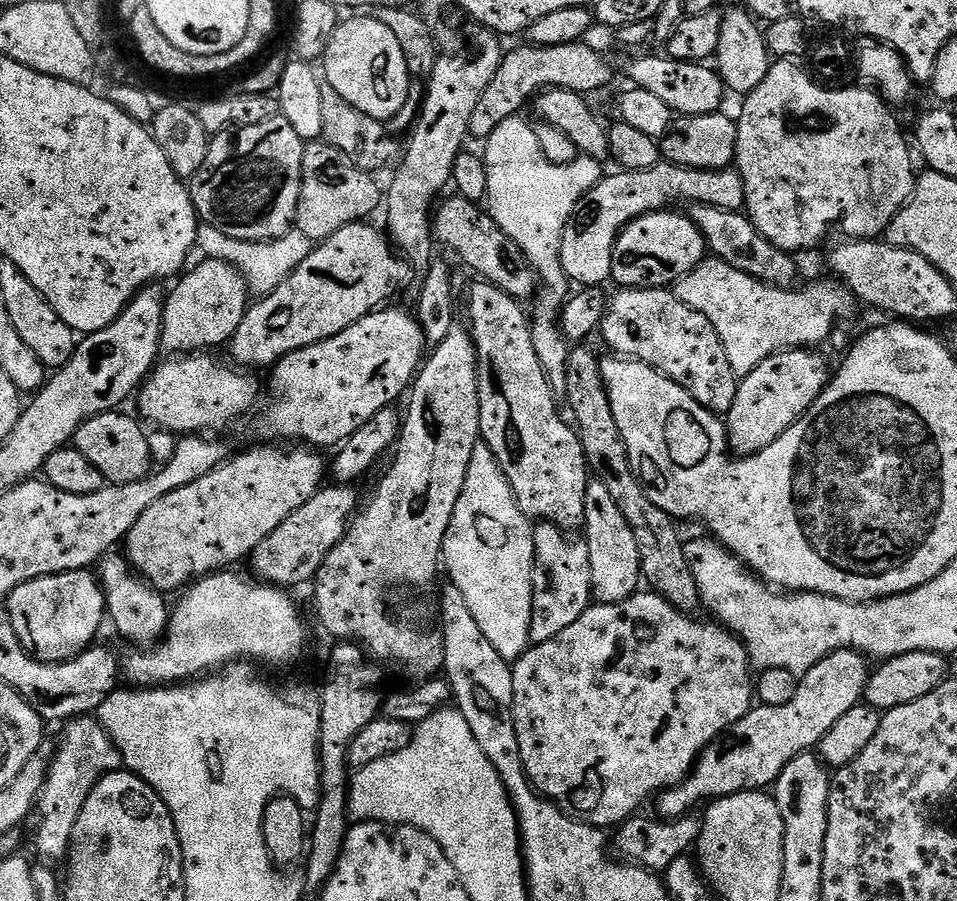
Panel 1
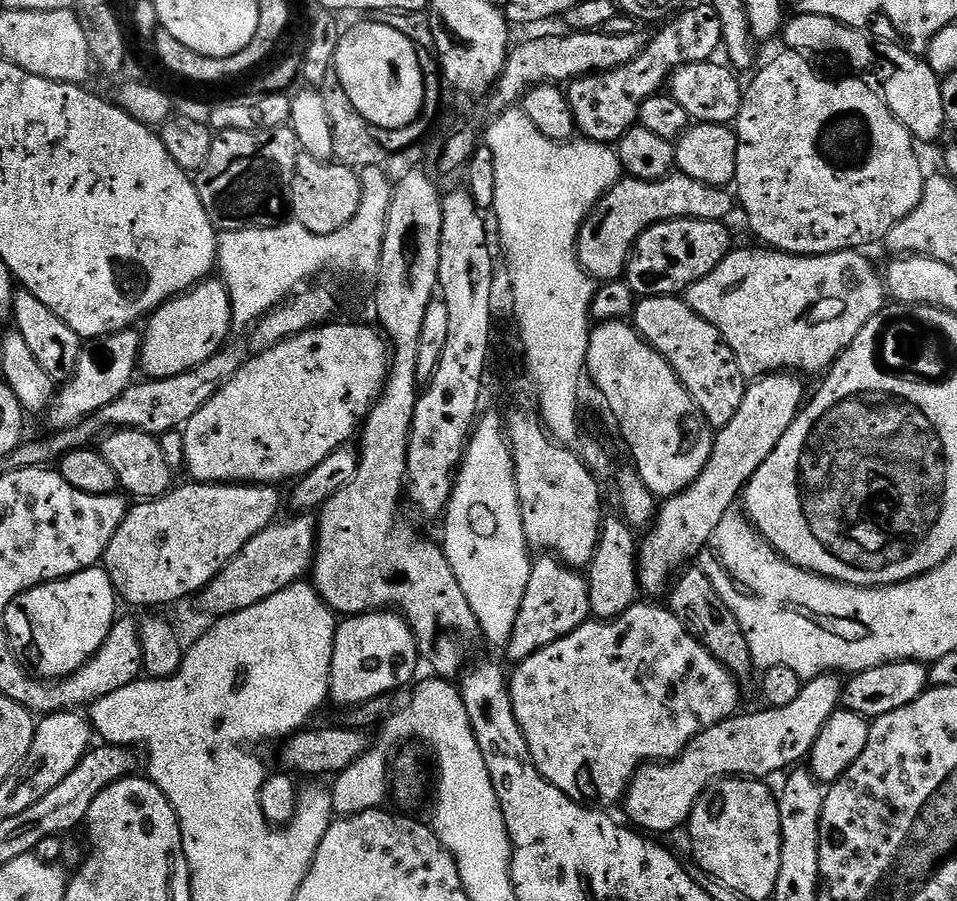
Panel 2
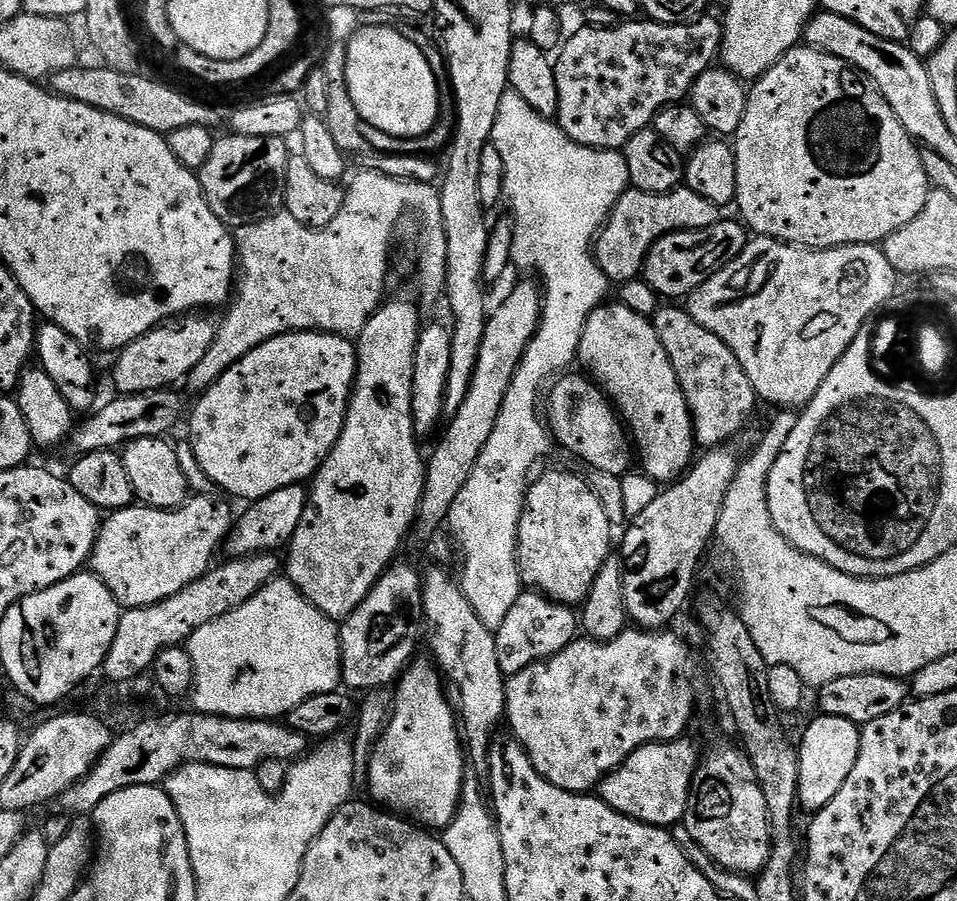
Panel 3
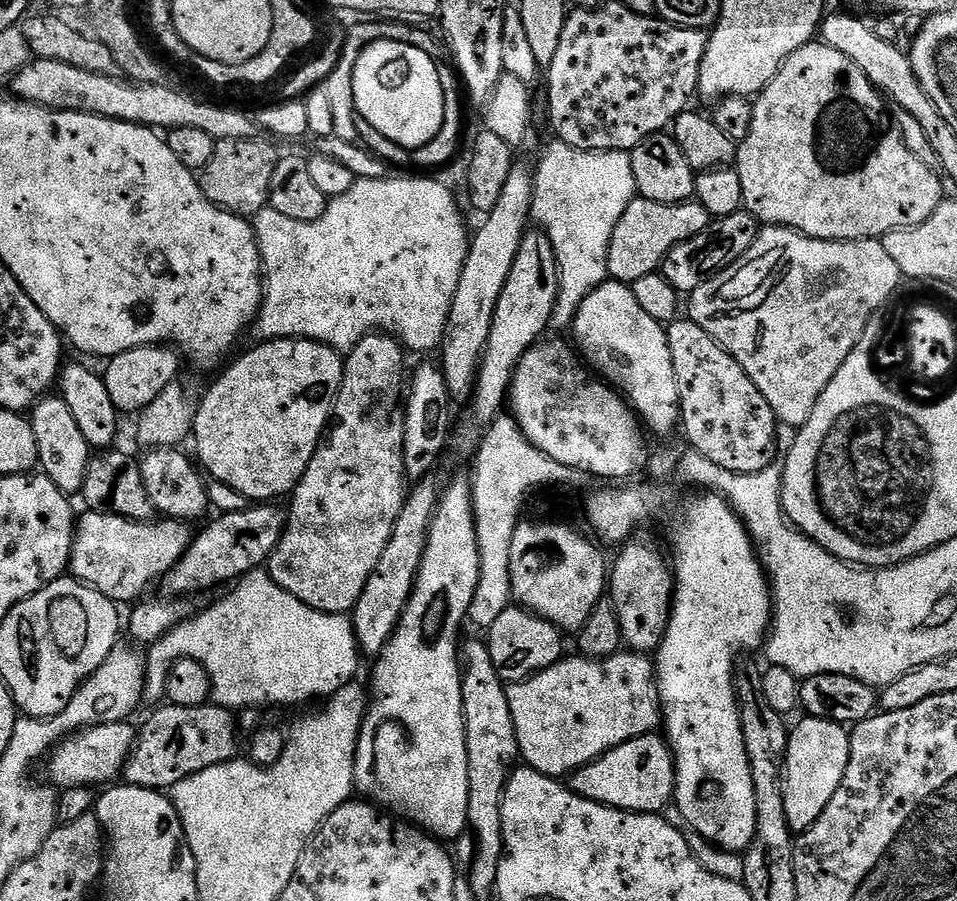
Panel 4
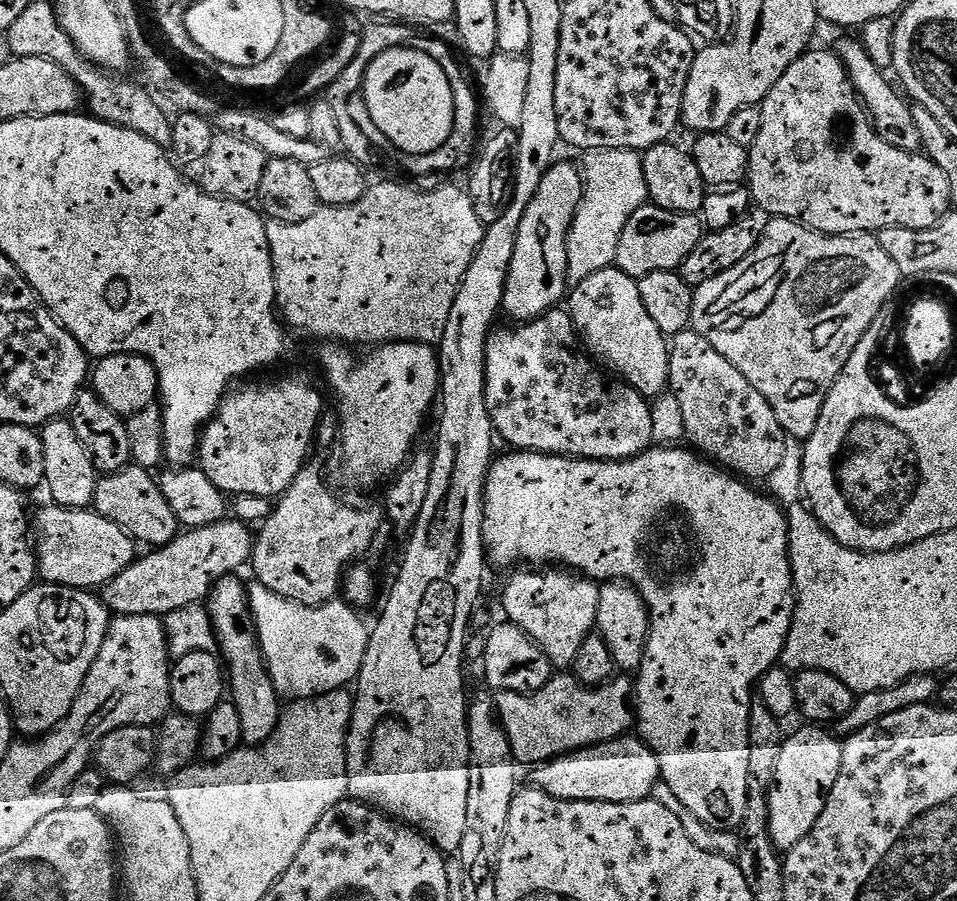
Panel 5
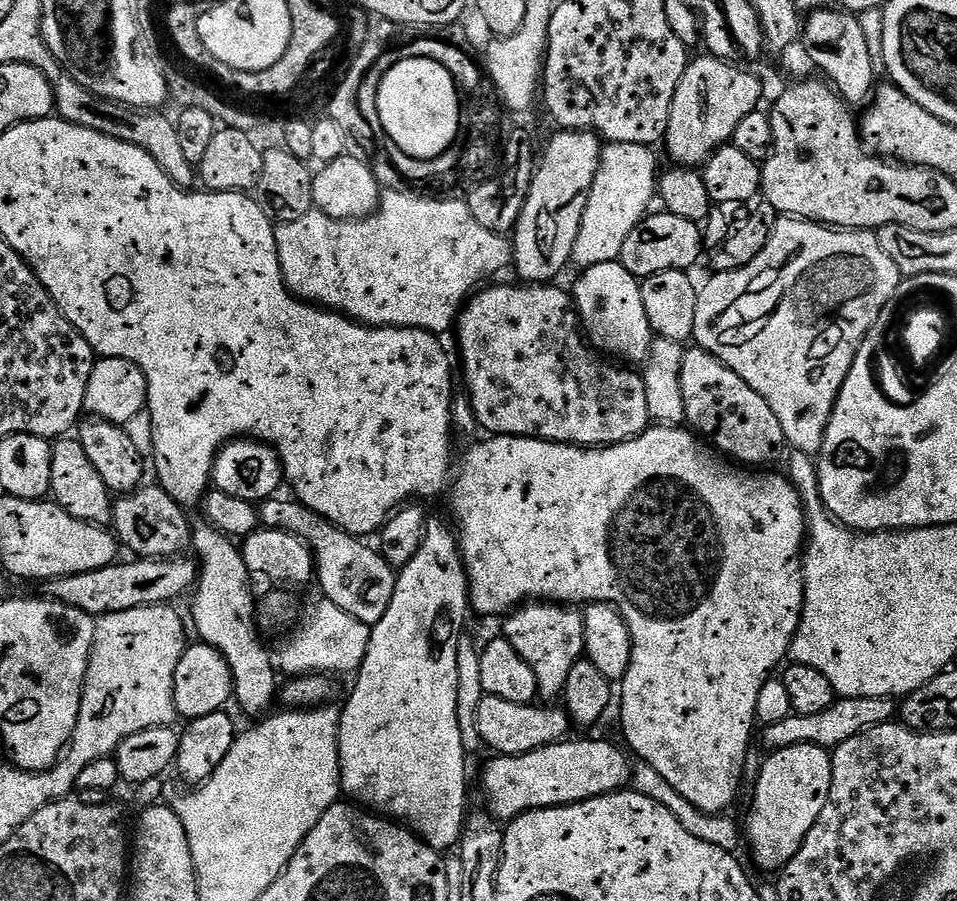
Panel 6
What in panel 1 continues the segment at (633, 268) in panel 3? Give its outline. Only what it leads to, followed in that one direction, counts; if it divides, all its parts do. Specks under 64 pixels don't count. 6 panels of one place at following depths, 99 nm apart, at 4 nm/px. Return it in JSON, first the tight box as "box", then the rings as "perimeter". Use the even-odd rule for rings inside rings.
{"box":[562,162,746,288],"perimeter":[[[661,162],[645,172],[625,172],[616,170],[613,176],[605,175],[591,188],[587,194],[574,206],[574,214],[562,234],[562,268],[573,285],[584,288],[598,288],[607,285],[612,279],[614,266],[614,246],[622,234],[622,230],[630,222],[651,212],[665,211],[675,200],[688,200],[689,205],[705,204],[718,206],[718,210],[739,212],[746,202],[746,182],[742,182],[742,174],[735,167],[722,170],[700,170],[687,168],[677,164]]]}

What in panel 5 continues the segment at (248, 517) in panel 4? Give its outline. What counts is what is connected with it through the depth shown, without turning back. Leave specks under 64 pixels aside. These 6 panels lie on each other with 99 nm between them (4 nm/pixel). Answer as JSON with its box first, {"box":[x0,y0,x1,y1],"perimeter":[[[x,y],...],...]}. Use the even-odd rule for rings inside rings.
{"box":[102,518,254,617],"perimeter":[[[225,518],[219,524],[211,524],[205,528],[194,528],[181,531],[175,540],[166,545],[149,551],[149,556],[141,555],[133,560],[122,574],[115,576],[110,583],[103,585],[102,599],[104,607],[116,616],[158,616],[165,617],[174,610],[182,610],[191,604],[207,601],[221,580],[236,574],[240,567],[247,565],[252,558],[254,532],[247,523],[235,518]]]}

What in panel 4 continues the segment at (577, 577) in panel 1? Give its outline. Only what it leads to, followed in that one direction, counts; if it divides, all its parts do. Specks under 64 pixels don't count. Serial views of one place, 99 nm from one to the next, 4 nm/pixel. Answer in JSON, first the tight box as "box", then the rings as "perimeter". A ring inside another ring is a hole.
{"box":[486,606,565,682],"perimeter":[[[509,606],[502,610],[498,619],[486,629],[486,643],[490,658],[494,658],[494,670],[498,670],[505,682],[526,680],[535,672],[558,663],[565,655],[563,638],[561,629],[554,627],[549,620],[519,606]]]}

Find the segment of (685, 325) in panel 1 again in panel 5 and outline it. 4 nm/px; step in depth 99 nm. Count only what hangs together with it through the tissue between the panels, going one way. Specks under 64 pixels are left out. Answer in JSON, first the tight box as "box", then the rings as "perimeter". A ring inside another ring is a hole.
{"box":[668,330,788,481],"perimeter":[[[689,330],[671,337],[668,388],[678,398],[687,443],[697,453],[749,481],[767,481],[778,470],[786,454],[788,433],[778,422],[770,402],[702,334]]]}

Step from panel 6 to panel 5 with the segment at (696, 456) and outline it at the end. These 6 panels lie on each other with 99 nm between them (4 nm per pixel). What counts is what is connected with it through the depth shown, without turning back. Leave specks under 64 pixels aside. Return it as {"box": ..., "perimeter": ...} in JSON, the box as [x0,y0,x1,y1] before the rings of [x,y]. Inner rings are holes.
{"box":[484,446,798,832],"perimeter":[[[653,446],[653,447],[651,447],[651,448],[649,448],[649,449],[648,449],[648,451],[646,451],[646,452],[644,452],[644,453],[642,453],[642,455],[641,455],[641,456],[633,456],[633,457],[632,457],[632,459],[631,459],[631,460],[614,460],[614,461],[610,461],[610,460],[582,460],[582,459],[579,459],[579,458],[573,458],[573,457],[570,457],[570,456],[549,456],[549,455],[548,455],[548,453],[546,453],[546,452],[534,452],[534,451],[531,451],[531,450],[516,450],[516,451],[513,451],[513,452],[512,452],[512,453],[511,453],[511,454],[512,454],[512,455],[513,455],[513,456],[504,456],[504,457],[502,457],[502,458],[501,458],[501,460],[500,460],[500,457],[499,457],[499,459],[497,459],[497,460],[496,460],[496,461],[495,461],[495,463],[493,463],[493,465],[492,465],[492,467],[491,467],[491,468],[489,468],[489,470],[488,470],[488,480],[487,480],[487,482],[485,482],[485,483],[484,483],[484,543],[485,543],[485,545],[486,545],[486,556],[487,556],[487,559],[488,559],[488,560],[489,560],[489,561],[491,561],[491,563],[492,563],[492,560],[493,560],[493,562],[494,562],[494,563],[496,563],[496,564],[497,564],[497,566],[498,566],[498,567],[500,567],[500,568],[508,568],[508,567],[509,567],[509,568],[508,568],[508,569],[511,569],[511,568],[512,568],[512,567],[513,567],[513,566],[516,566],[516,565],[512,565],[512,566],[511,566],[511,564],[516,564],[516,563],[518,563],[518,562],[519,562],[519,560],[520,560],[520,559],[524,559],[524,560],[533,560],[533,562],[534,562],[534,563],[536,563],[536,564],[533,564],[533,565],[536,565],[536,566],[544,566],[544,565],[547,565],[547,564],[544,564],[544,563],[546,563],[546,562],[547,562],[547,560],[557,560],[557,562],[558,562],[558,563],[560,563],[560,564],[557,564],[557,565],[560,565],[560,566],[563,566],[563,567],[564,567],[564,568],[565,568],[565,569],[568,569],[568,570],[571,570],[571,571],[573,571],[573,572],[575,572],[575,573],[577,573],[577,574],[579,574],[579,575],[581,575],[581,576],[586,576],[586,577],[588,577],[588,579],[590,579],[590,580],[594,580],[594,581],[597,581],[597,582],[623,582],[623,583],[625,583],[625,584],[627,584],[627,585],[629,585],[629,586],[631,586],[631,587],[633,587],[633,588],[635,588],[635,590],[636,590],[636,592],[637,592],[637,593],[638,593],[638,594],[639,594],[639,595],[640,595],[640,597],[641,597],[641,598],[642,598],[642,599],[643,599],[643,600],[644,600],[644,604],[645,604],[645,606],[647,606],[647,608],[648,608],[648,623],[649,623],[649,626],[648,626],[648,647],[647,647],[647,648],[645,648],[645,649],[644,649],[644,661],[642,661],[642,663],[640,663],[640,666],[639,666],[639,669],[638,669],[638,675],[640,675],[640,677],[638,677],[638,678],[637,678],[637,677],[635,677],[635,680],[634,680],[634,720],[635,720],[635,723],[636,723],[636,720],[637,720],[637,722],[638,722],[638,723],[640,723],[640,732],[641,732],[641,733],[640,733],[640,732],[639,732],[639,735],[640,735],[640,736],[641,736],[641,737],[642,737],[642,739],[643,739],[643,741],[644,741],[644,743],[645,743],[645,744],[647,744],[647,745],[648,745],[648,747],[649,747],[649,748],[651,748],[651,749],[652,749],[652,752],[653,752],[653,753],[654,753],[654,754],[655,754],[655,756],[656,756],[656,757],[657,757],[657,758],[658,758],[658,762],[659,762],[659,763],[660,763],[660,775],[661,775],[661,777],[662,777],[662,780],[663,780],[663,783],[665,783],[665,784],[668,784],[668,785],[669,785],[669,786],[670,786],[670,790],[674,790],[674,794],[678,794],[678,802],[682,802],[682,806],[686,806],[686,810],[691,810],[691,811],[692,811],[692,812],[693,812],[693,813],[694,813],[694,814],[695,814],[695,816],[697,816],[697,817],[698,817],[698,818],[702,818],[702,822],[706,822],[706,826],[710,826],[710,827],[711,827],[711,828],[713,828],[713,829],[714,829],[714,830],[722,830],[722,831],[723,831],[723,832],[731,832],[731,831],[733,831],[733,830],[736,830],[736,829],[739,829],[739,826],[740,826],[740,824],[741,824],[741,822],[743,822],[743,820],[744,820],[744,819],[745,819],[745,818],[746,818],[746,806],[747,806],[747,805],[748,805],[748,775],[749,775],[749,774],[750,774],[750,738],[749,738],[749,737],[748,737],[748,727],[749,727],[749,726],[750,726],[750,714],[751,714],[751,713],[752,713],[752,706],[753,706],[753,703],[754,703],[754,689],[755,689],[755,688],[756,688],[756,687],[757,687],[757,685],[759,685],[759,682],[760,682],[760,680],[761,680],[761,678],[762,678],[762,677],[764,677],[764,676],[765,676],[765,675],[766,675],[766,673],[767,673],[767,672],[769,672],[769,670],[771,670],[771,669],[772,669],[772,668],[775,668],[775,667],[777,667],[777,664],[778,664],[778,661],[779,661],[779,660],[780,660],[780,659],[781,659],[781,657],[783,657],[783,654],[784,654],[784,643],[785,643],[785,642],[787,642],[787,641],[788,641],[788,635],[789,635],[789,634],[790,634],[790,630],[791,630],[791,629],[792,629],[792,622],[793,622],[793,620],[795,620],[795,619],[796,619],[796,609],[797,609],[797,607],[798,607],[798,597],[797,597],[797,594],[796,594],[796,590],[795,590],[795,587],[794,587],[794,585],[793,585],[793,583],[792,583],[792,561],[791,561],[791,559],[790,559],[790,520],[789,520],[789,517],[787,517],[787,518],[786,518],[786,517],[784,517],[784,512],[785,512],[785,509],[784,509],[784,508],[783,508],[783,507],[781,507],[781,505],[780,505],[780,504],[779,504],[779,503],[777,503],[777,501],[776,501],[776,500],[775,500],[775,499],[773,499],[773,497],[772,497],[772,496],[771,496],[771,495],[768,495],[768,494],[765,494],[765,496],[763,496],[763,494],[762,494],[762,493],[760,493],[760,492],[755,492],[755,490],[754,490],[754,489],[752,489],[752,488],[747,488],[747,486],[748,486],[748,487],[752,487],[752,486],[749,486],[749,485],[748,485],[748,484],[747,484],[747,483],[745,483],[745,481],[744,481],[744,480],[743,480],[743,479],[740,479],[740,478],[737,478],[737,477],[736,477],[736,476],[735,476],[735,475],[732,475],[732,474],[729,474],[729,473],[728,473],[728,472],[727,472],[727,471],[724,471],[724,470],[721,470],[721,469],[720,469],[720,468],[719,468],[719,467],[717,467],[717,465],[716,465],[716,464],[715,464],[715,463],[712,463],[712,462],[709,462],[709,461],[708,461],[708,460],[707,460],[707,459],[705,459],[705,457],[704,457],[704,456],[703,456],[703,455],[700,455],[700,454],[697,454],[697,453],[696,453],[696,452],[695,452],[695,451],[692,451],[692,450],[689,450],[689,449],[688,449],[688,448],[687,448],[687,447],[684,447],[684,446]]]}

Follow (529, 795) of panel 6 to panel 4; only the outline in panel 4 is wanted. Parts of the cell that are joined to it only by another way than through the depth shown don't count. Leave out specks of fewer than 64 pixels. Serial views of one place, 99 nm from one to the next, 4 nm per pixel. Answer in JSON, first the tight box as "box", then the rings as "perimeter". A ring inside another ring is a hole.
{"box":[570,735,676,814],"perimeter":[[[663,735],[636,736],[572,773],[570,787],[582,798],[608,808],[660,814],[673,803],[676,794],[676,758]]]}

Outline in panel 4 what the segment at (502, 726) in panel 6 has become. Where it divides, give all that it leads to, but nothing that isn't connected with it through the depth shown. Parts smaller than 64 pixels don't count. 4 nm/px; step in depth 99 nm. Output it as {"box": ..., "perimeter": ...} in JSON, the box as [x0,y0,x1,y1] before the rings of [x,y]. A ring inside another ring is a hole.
{"box":[506,650,662,778],"perimeter":[[[621,650],[615,656],[603,657],[602,662],[579,654],[570,656],[561,658],[541,672],[535,672],[526,680],[517,680],[506,687],[523,763],[553,778],[571,777],[572,773],[594,762],[611,748],[622,746],[622,742],[636,736],[655,733],[662,724],[660,695],[656,689],[656,665],[645,653]]]}

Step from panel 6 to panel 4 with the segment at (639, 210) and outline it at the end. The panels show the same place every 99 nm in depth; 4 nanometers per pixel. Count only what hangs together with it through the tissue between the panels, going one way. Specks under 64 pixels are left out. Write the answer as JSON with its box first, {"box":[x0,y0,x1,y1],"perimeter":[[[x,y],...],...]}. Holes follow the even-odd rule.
{"box":[532,142,638,329],"perimeter":[[[552,142],[541,154],[540,161],[534,164],[534,179],[532,220],[541,224],[537,225],[552,243],[560,275],[560,293],[552,312],[551,327],[571,329],[585,298],[609,279],[608,251],[614,226],[618,226],[618,218],[626,214],[626,206],[630,206],[630,202],[638,196],[632,158],[627,152],[587,152],[569,144]]]}

